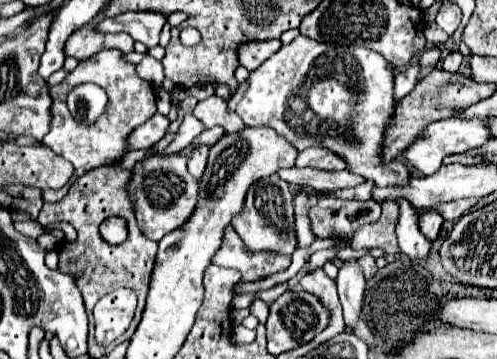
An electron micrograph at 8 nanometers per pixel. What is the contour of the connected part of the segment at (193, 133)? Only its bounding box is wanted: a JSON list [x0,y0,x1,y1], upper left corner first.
[159,114,203,154]

